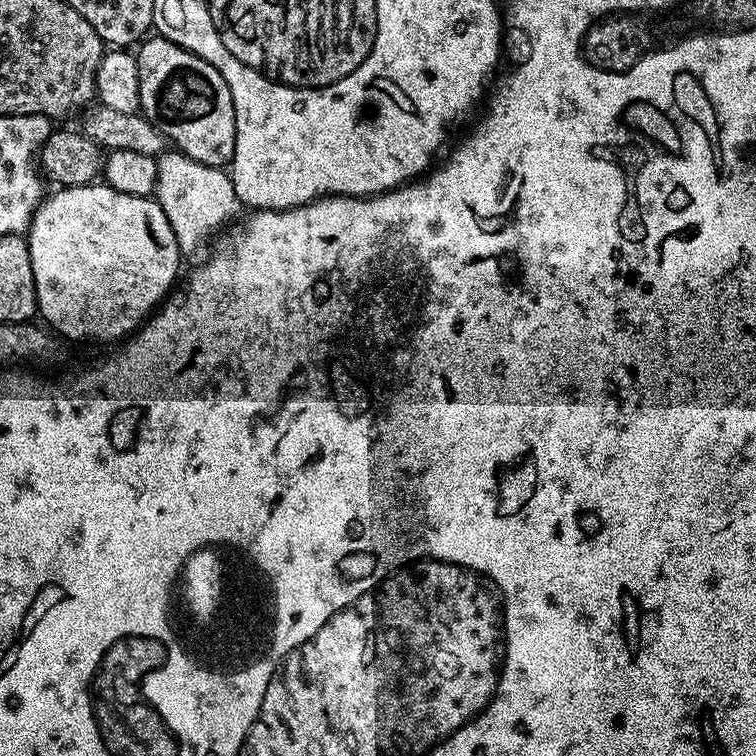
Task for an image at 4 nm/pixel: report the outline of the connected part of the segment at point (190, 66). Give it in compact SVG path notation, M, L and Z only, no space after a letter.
M159 34L149 35L135 49L134 55L140 83L138 86L140 112L145 119L156 125L175 151L184 153L194 162L202 162L202 166L227 169L234 158L236 119L234 102L230 98L230 86L226 86L226 78L222 78L222 74L218 74L218 70L210 66L210 62L195 56L190 50L178 46L173 40L167 40L165 36Z

